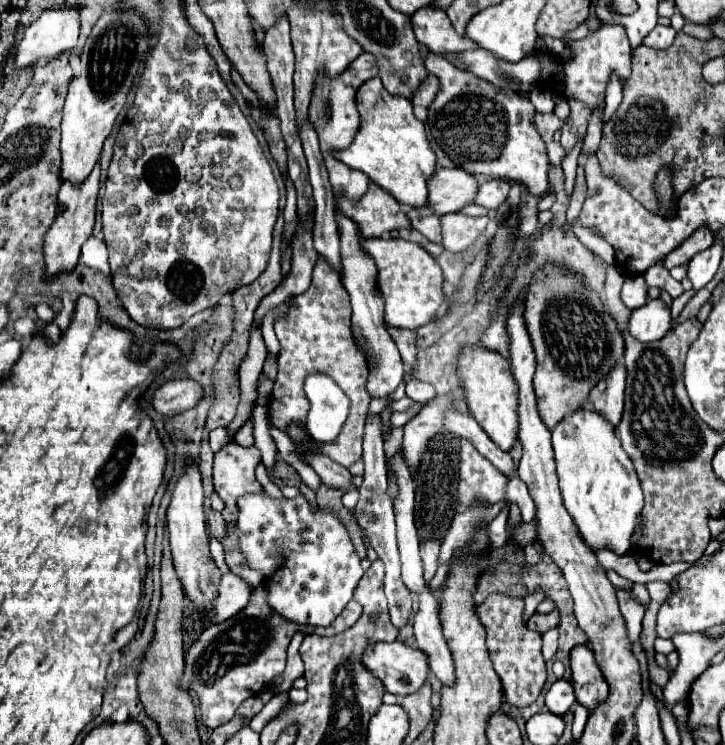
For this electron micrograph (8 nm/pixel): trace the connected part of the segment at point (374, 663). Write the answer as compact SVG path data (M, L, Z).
M378 641L368 645L362 653L362 663L382 681L384 689L394 695L414 693L422 687L428 673L426 655L400 641Z

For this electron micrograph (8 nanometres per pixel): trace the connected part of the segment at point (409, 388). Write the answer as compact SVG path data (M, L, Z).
M408 381L406 383L406 395L412 399L412 401L430 401L436 393L434 393L434 387L430 383L422 383L422 381Z

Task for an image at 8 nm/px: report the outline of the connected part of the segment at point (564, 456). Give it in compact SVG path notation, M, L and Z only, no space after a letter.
M578 409L552 429L556 475L566 511L572 515L582 541L592 549L628 555L636 517L644 507L642 487L634 465L622 449L616 429L594 409Z

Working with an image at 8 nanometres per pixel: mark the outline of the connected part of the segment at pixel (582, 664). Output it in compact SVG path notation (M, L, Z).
M576 645L570 653L570 665L576 701L590 711L596 709L602 701L606 701L608 683L594 659L594 653L586 645Z

